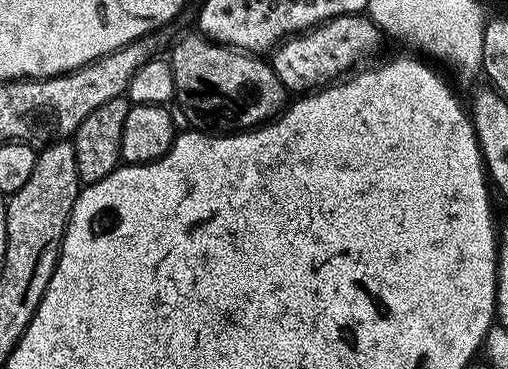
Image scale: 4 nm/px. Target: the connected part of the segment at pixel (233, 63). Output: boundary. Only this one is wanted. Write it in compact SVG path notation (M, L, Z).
M193 31L173 47L170 64L174 71L175 104L180 105L193 130L213 135L246 133L275 121L290 104L288 88L263 56L218 45L199 32Z

